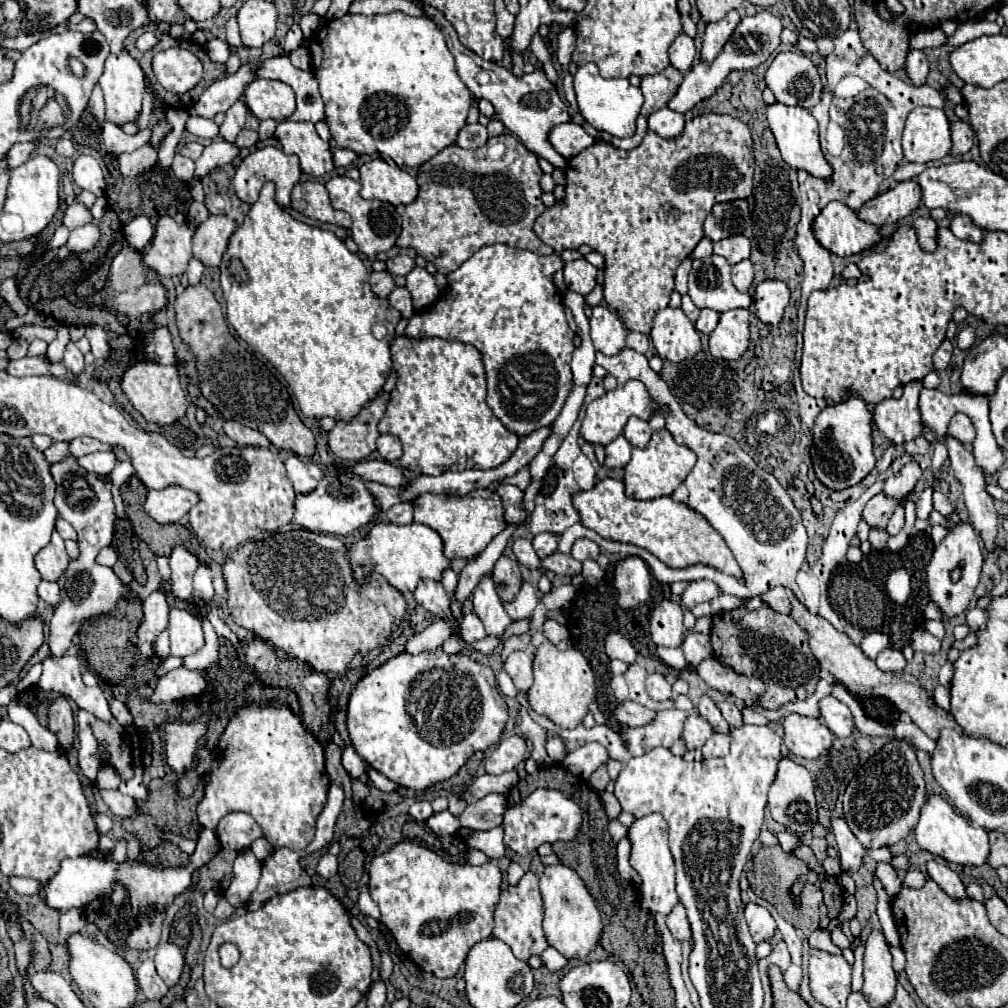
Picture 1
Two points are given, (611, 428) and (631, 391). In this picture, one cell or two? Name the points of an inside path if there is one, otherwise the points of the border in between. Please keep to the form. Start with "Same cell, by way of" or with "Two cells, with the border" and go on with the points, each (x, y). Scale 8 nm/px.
Same cell, by way of (605, 417)

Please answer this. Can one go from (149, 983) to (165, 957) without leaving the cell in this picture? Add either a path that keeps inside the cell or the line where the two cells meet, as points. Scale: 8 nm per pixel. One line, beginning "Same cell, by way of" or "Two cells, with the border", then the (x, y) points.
Two cells, with the border (152, 955), (158, 976), (160, 976), (160, 978), (162, 978), (162, 980), (164, 980), (164, 982), (170, 988)

